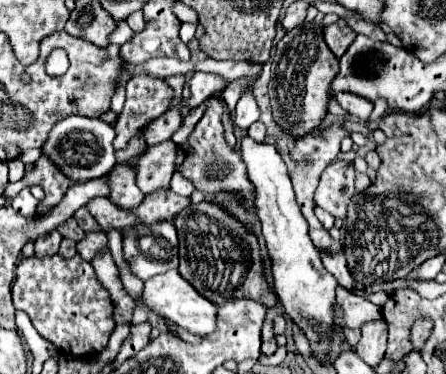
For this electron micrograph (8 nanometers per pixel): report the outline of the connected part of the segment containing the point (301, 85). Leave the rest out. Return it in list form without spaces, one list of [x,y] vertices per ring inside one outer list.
[[[302,23],[282,37],[272,59],[272,79],[268,85],[268,95],[272,101],[274,121],[294,139],[312,133],[330,101],[330,83],[338,73],[338,59],[328,49],[324,41],[324,27],[318,23]]]

